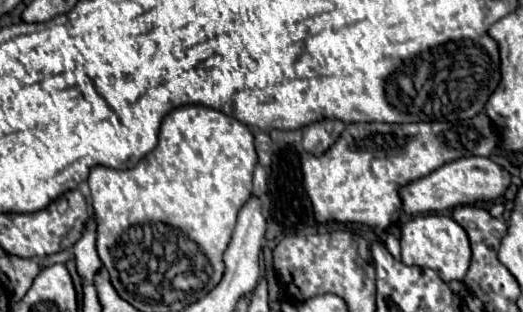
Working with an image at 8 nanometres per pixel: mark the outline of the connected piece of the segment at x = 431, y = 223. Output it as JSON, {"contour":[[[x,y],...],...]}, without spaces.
{"contour":[[[423,215],[409,219],[401,227],[401,261],[405,265],[433,269],[445,283],[463,281],[471,261],[471,247],[467,233],[459,223],[455,223],[451,217],[445,215]]]}

